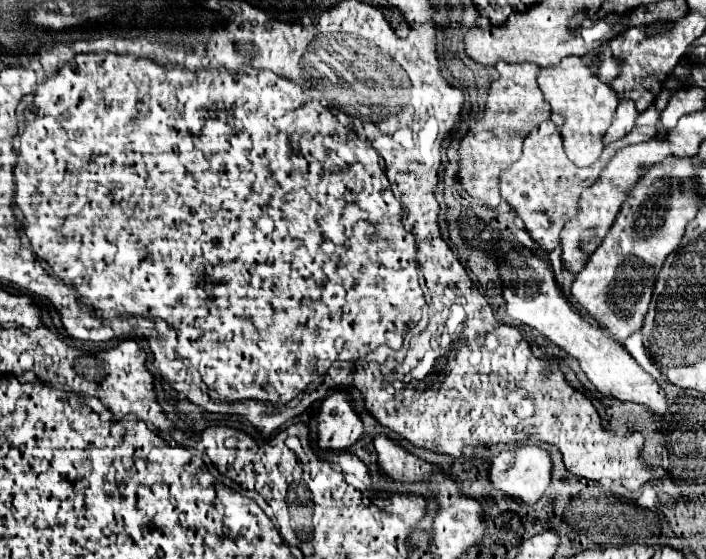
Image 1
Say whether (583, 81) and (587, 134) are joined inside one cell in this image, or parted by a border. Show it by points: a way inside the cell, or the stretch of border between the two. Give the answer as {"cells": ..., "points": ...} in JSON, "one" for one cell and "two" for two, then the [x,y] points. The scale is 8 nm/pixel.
{"cells":"one","points":[[583,108]]}

